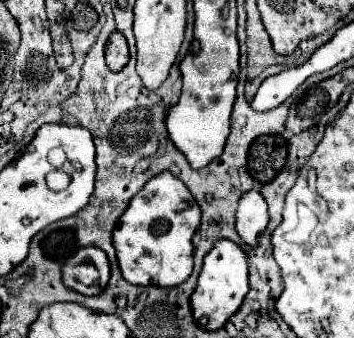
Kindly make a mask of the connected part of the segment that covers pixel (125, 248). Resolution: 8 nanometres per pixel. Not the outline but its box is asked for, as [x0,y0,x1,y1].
[113,173,201,287]

